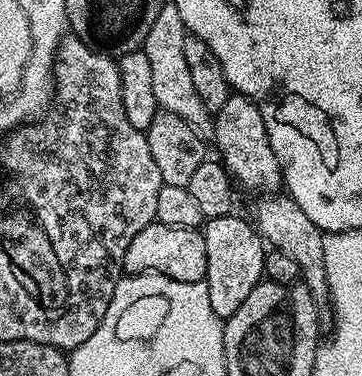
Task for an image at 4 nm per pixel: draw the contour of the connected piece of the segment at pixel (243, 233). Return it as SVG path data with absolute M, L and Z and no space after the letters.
M241 214L225 215L205 220L201 228L204 250L208 253L208 269L204 282L208 285L208 301L212 301L212 313L228 320L240 305L244 305L248 293L263 282L266 270L267 248L257 227L249 218L241 219Z

